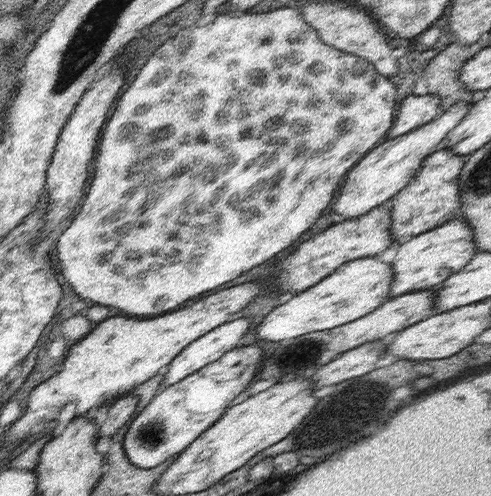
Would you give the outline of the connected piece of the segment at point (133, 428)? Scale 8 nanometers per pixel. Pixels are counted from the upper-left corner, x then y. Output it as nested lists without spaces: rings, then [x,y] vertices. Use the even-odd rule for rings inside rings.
[[[234,348],[205,368],[157,393],[148,406],[132,420],[126,431],[123,448],[130,462],[141,469],[149,469],[184,452],[195,438],[224,414],[230,402],[252,382],[260,368],[260,362],[262,348]]]

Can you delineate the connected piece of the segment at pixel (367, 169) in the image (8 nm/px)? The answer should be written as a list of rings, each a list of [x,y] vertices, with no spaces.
[[[455,102],[448,110],[438,114],[430,122],[407,132],[405,135],[385,141],[367,152],[348,172],[334,212],[346,218],[358,218],[382,203],[388,203],[417,174],[422,161],[438,148],[446,135],[466,117],[472,102]]]

